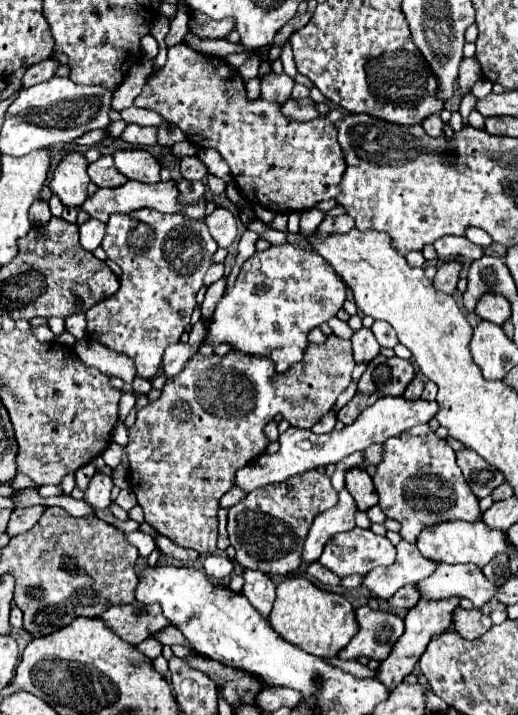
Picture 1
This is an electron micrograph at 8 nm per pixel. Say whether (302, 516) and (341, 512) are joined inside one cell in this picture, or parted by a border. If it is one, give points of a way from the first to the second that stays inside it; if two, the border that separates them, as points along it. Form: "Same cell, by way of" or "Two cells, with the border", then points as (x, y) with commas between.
Two cells, with the border (304, 566), (302, 561), (304, 541), (308, 536), (313, 520), (320, 513), (324, 513), (324, 511), (336, 505), (338, 493)

